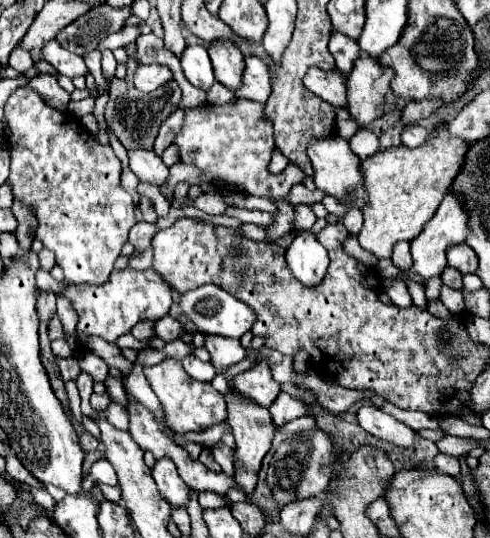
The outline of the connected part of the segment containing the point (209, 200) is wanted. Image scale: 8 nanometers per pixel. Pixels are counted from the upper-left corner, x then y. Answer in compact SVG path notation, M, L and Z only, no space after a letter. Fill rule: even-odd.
M203 193L203 195L199 195L199 199L195 203L191 203L187 199L185 205L195 205L197 209L201 209L209 215L221 215L227 209L227 203L223 201L223 197L219 193Z

